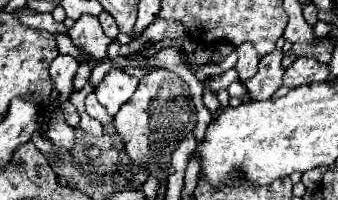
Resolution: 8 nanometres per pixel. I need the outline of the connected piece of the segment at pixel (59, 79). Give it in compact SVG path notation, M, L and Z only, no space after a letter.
M56 55L56 59L52 59L50 63L50 75L54 81L54 91L52 91L52 99L54 101L64 101L68 97L68 93L72 91L72 79L76 75L78 69L78 61L70 55Z

